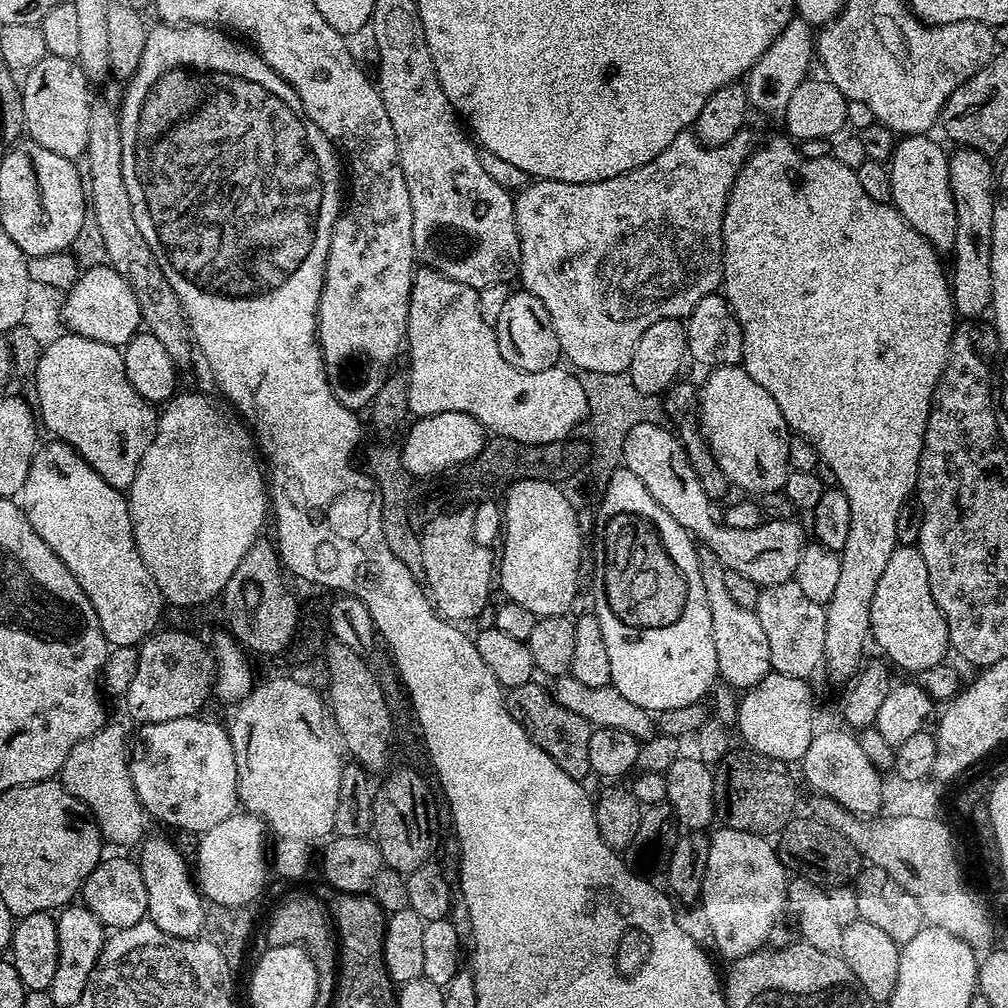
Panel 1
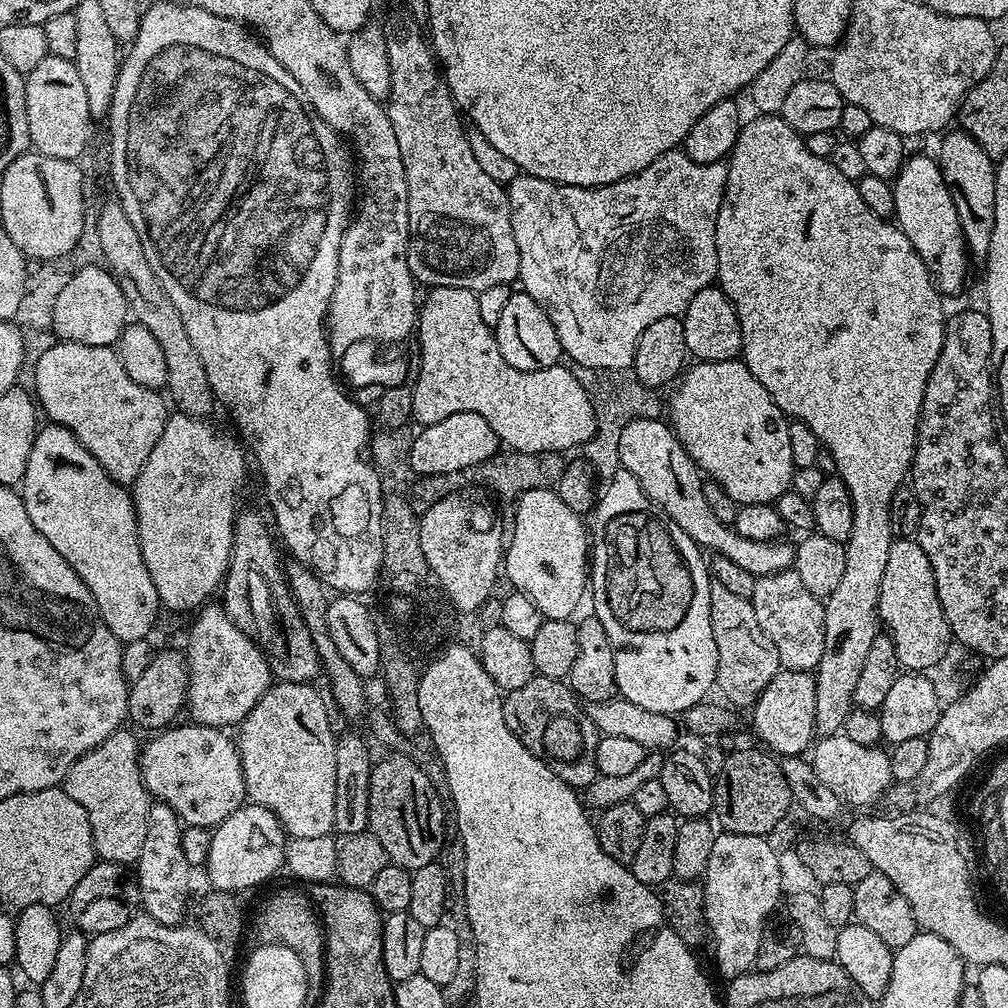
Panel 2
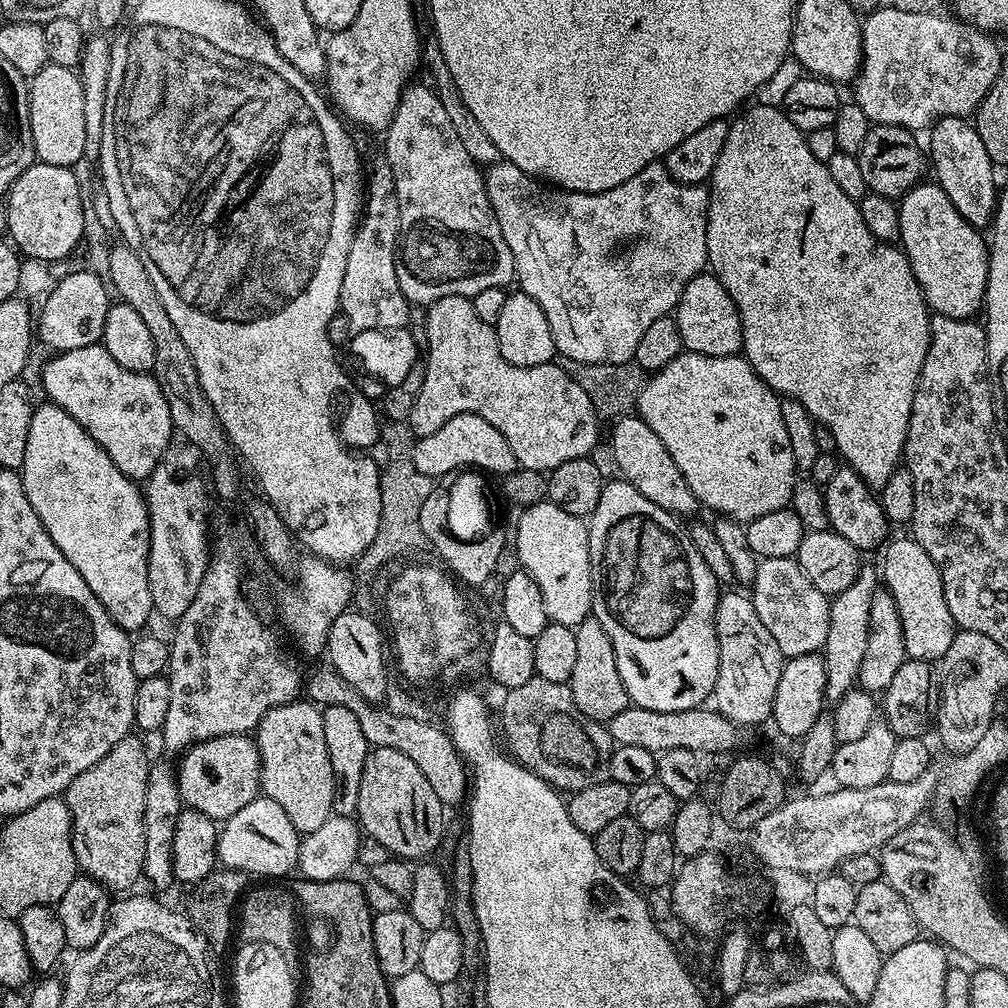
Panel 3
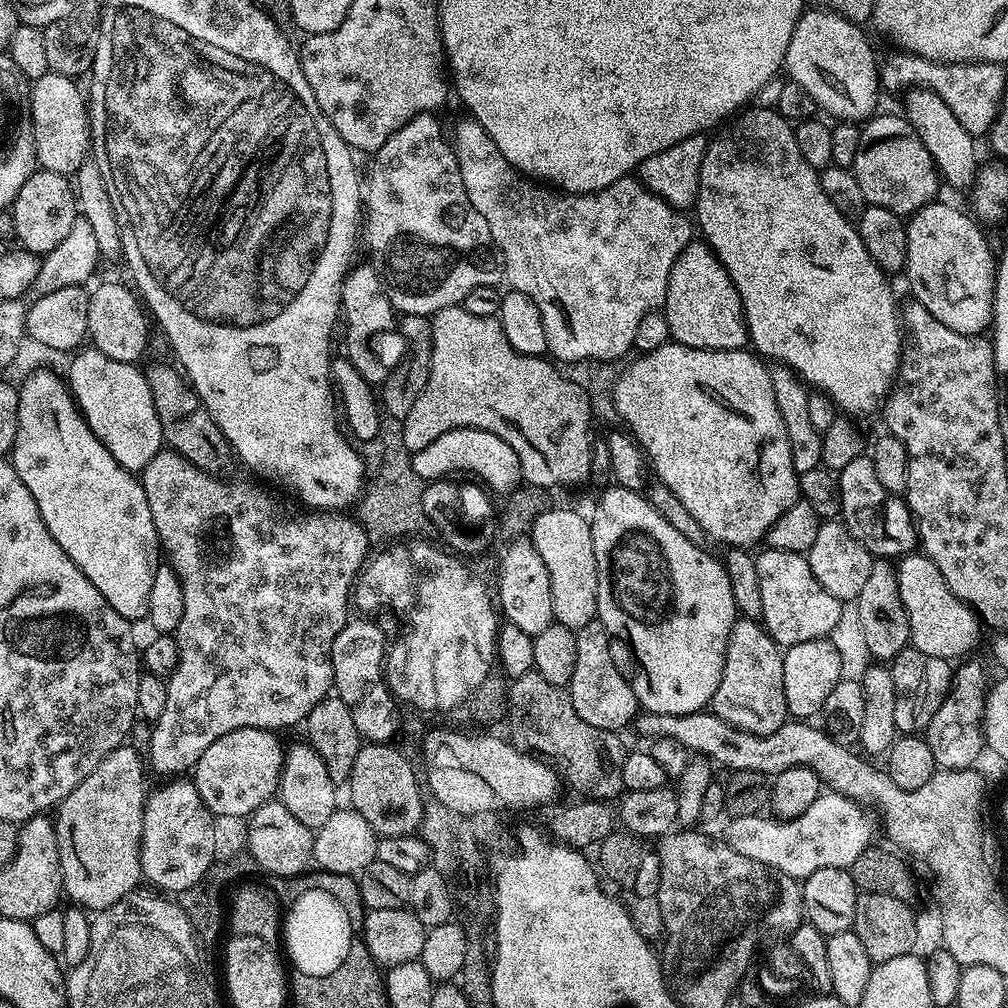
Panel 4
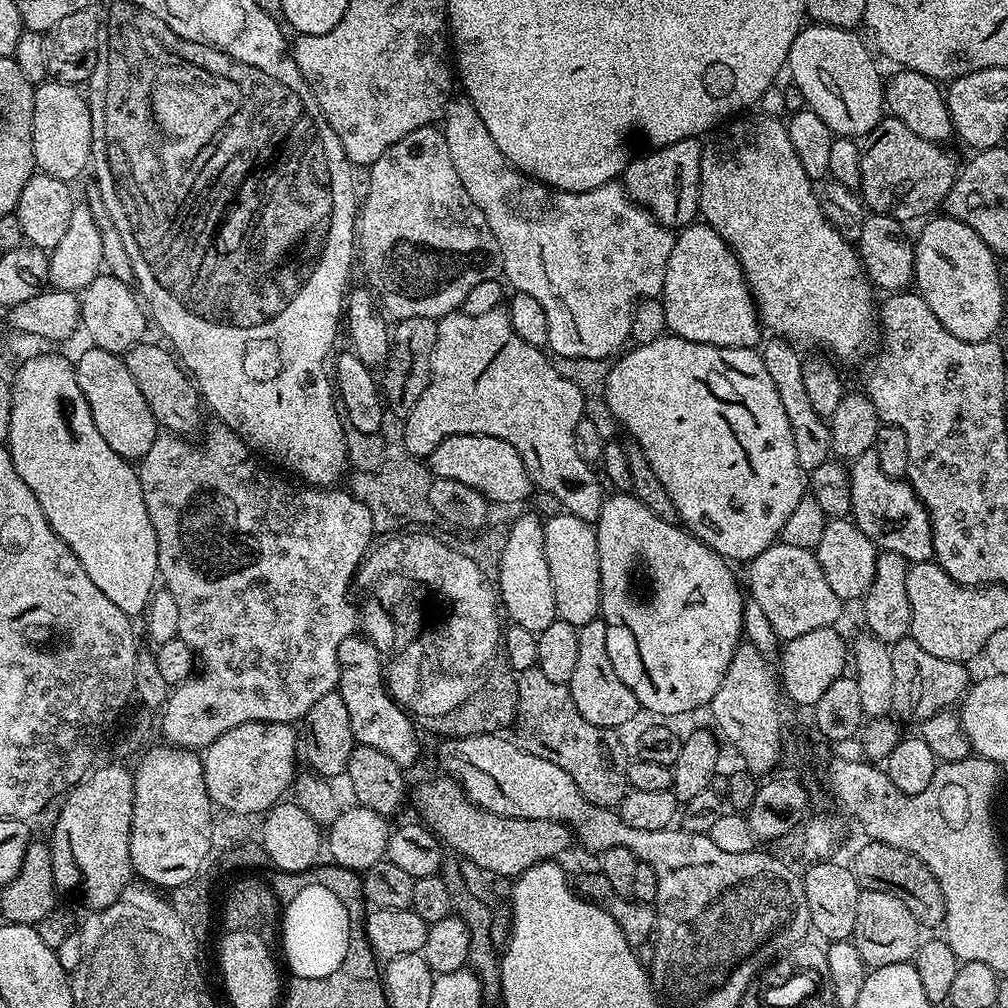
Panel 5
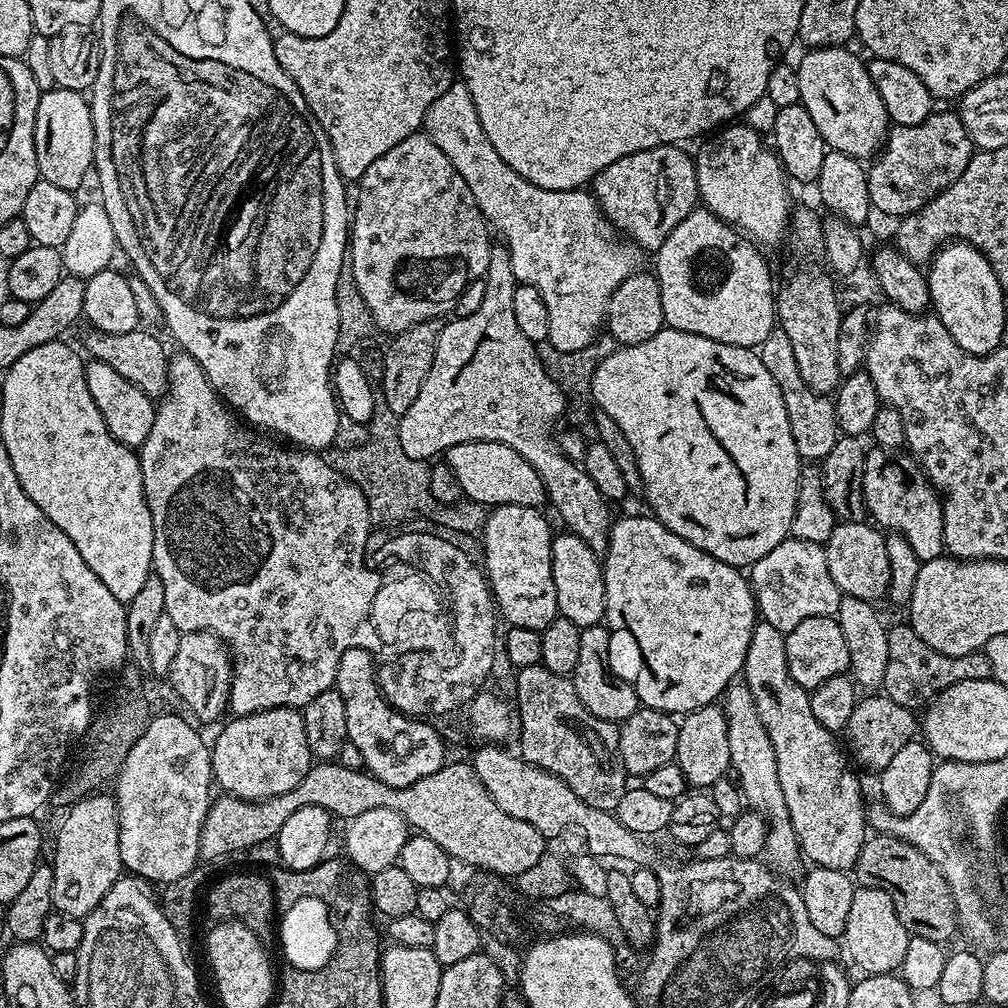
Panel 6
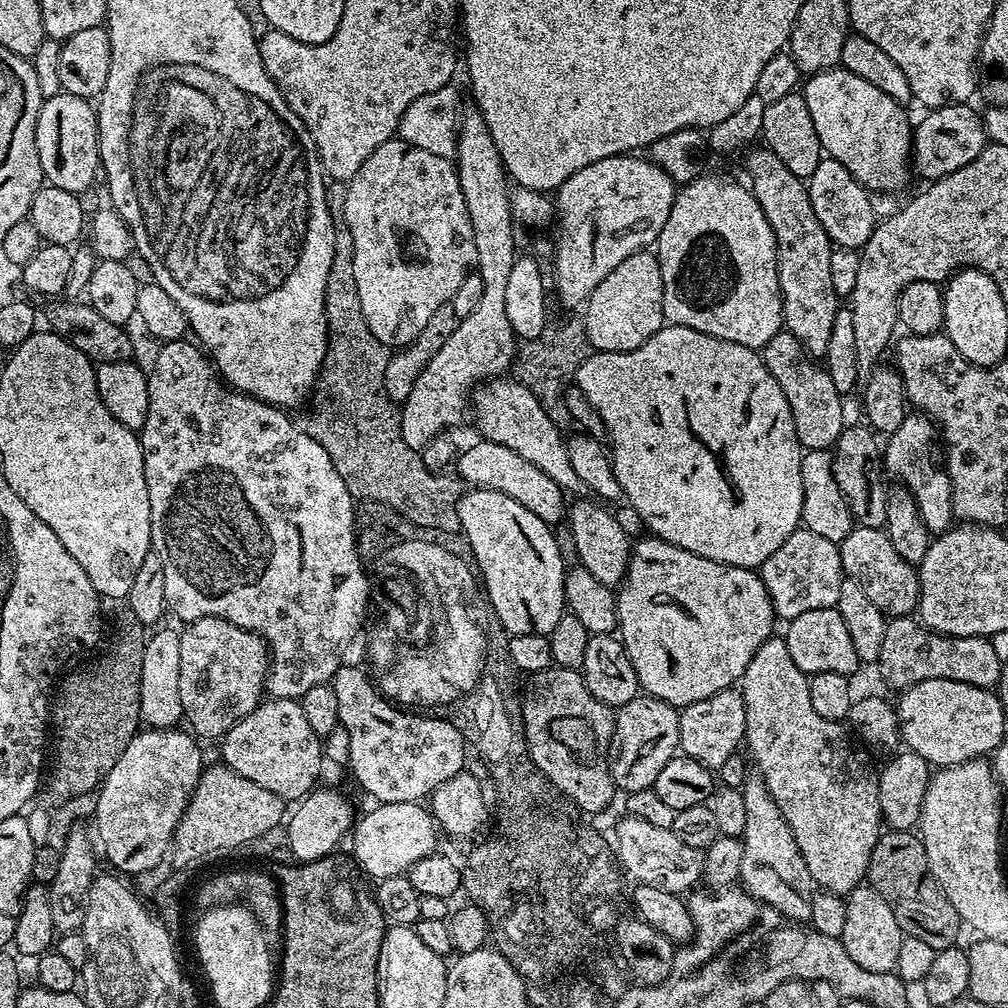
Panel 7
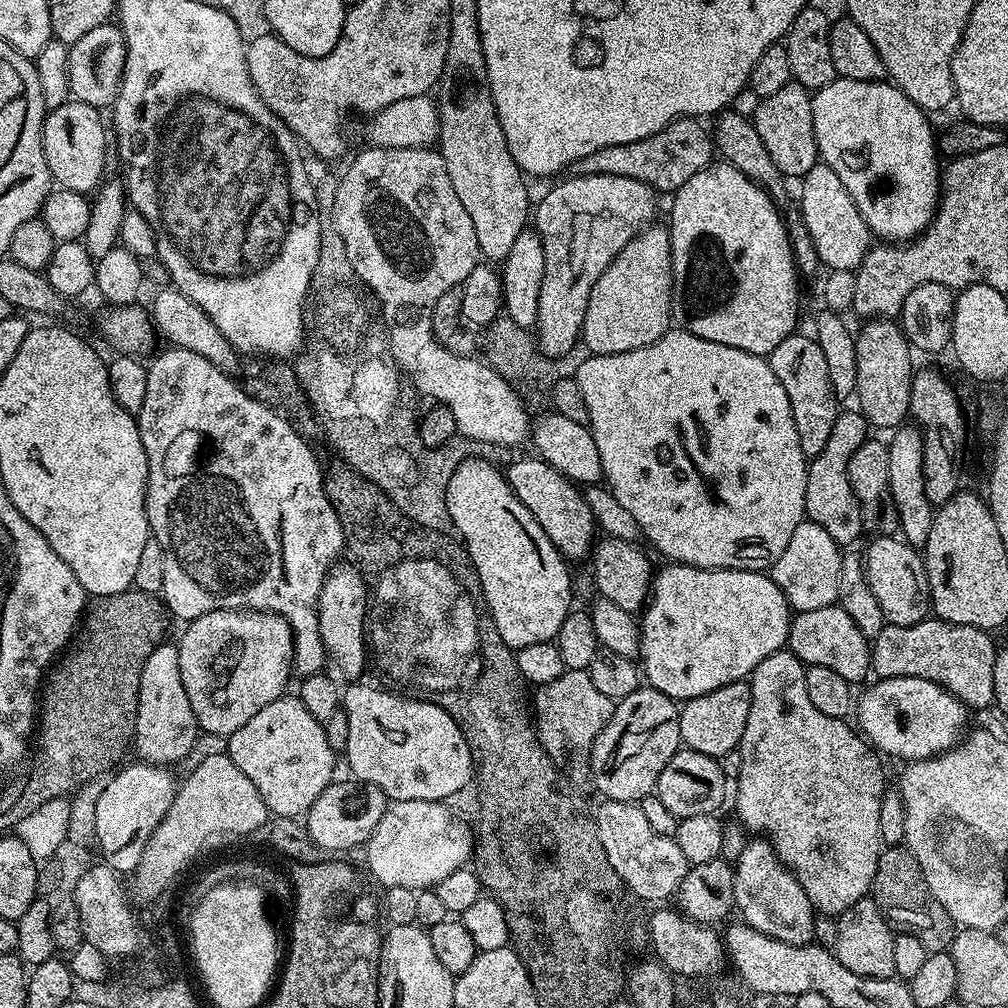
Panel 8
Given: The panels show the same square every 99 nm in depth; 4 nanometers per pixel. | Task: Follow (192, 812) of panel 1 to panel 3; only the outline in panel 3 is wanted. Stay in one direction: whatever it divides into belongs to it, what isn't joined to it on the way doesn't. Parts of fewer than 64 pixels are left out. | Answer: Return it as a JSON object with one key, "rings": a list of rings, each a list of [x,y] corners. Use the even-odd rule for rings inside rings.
{"rings":[[[251,735],[216,736],[193,744],[179,757],[180,768],[175,769],[180,799],[191,811],[206,814],[211,820],[228,820],[242,806],[261,795],[260,751]]]}

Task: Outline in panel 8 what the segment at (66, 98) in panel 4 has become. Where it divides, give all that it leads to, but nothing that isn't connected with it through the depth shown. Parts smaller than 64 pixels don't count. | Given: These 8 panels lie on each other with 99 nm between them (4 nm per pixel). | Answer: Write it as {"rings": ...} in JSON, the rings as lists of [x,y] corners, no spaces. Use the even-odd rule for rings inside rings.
{"rings":[[[72,98],[68,103],[51,109],[44,118],[44,153],[53,181],[59,187],[85,194],[95,193],[105,179],[104,159],[110,152],[110,136],[104,133],[106,120],[101,109],[92,108]]]}

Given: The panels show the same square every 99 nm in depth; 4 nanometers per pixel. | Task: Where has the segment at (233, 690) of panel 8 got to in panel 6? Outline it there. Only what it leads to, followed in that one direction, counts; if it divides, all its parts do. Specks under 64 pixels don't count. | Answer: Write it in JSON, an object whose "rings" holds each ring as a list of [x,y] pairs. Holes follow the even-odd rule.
{"rings":[[[212,632],[181,633],[167,679],[187,708],[206,724],[218,721],[220,713],[227,711],[229,686],[232,684],[232,661],[227,645]]]}

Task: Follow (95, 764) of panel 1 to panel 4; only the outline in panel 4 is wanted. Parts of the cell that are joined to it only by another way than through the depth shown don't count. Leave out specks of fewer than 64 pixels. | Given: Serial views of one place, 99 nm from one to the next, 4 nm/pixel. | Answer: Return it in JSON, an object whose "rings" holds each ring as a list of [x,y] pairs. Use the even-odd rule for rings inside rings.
{"rings":[[[121,746],[116,748],[110,754],[106,754],[106,758],[102,758],[102,762],[98,762],[98,766],[86,778],[82,778],[82,782],[78,782],[78,786],[74,786],[74,790],[70,790],[70,794],[58,805],[58,811],[54,816],[56,826],[56,837],[58,838],[58,858],[62,862],[62,878],[64,879],[64,892],[66,893],[73,905],[79,906],[85,910],[91,910],[97,913],[103,908],[114,906],[114,902],[118,902],[124,896],[131,896],[137,891],[136,883],[141,883],[142,873],[140,871],[140,843],[142,842],[142,830],[144,829],[144,802],[146,799],[146,791],[144,792],[144,768],[146,772],[146,760],[143,755],[140,756],[134,749],[129,746]]]}

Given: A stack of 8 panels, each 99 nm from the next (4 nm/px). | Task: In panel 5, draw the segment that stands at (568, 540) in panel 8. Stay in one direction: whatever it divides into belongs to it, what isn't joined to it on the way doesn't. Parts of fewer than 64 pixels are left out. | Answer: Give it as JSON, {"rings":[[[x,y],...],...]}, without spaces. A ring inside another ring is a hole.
{"rings":[[[448,436],[432,451],[430,472],[433,477],[456,477],[483,494],[489,501],[524,500],[528,496],[530,481],[526,466],[518,458],[514,446],[504,444],[502,438],[489,436]]]}

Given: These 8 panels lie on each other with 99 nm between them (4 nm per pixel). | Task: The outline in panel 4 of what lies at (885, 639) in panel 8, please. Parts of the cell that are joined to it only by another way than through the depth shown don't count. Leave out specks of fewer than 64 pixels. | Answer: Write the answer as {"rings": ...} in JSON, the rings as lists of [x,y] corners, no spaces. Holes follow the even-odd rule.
{"rings":[[[914,647],[903,648],[890,662],[894,678],[894,726],[900,734],[920,734],[932,723],[952,684],[953,665]]]}

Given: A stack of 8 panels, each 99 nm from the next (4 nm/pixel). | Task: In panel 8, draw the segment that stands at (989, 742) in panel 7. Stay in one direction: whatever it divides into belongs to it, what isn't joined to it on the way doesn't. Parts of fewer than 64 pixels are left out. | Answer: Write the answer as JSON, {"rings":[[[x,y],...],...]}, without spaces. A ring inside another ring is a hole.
{"rings":[[[903,676],[877,679],[875,683],[869,683],[861,696],[859,693],[854,704],[854,720],[864,739],[877,752],[911,762],[937,756],[960,743],[969,727],[970,709],[957,696],[926,678]]]}

